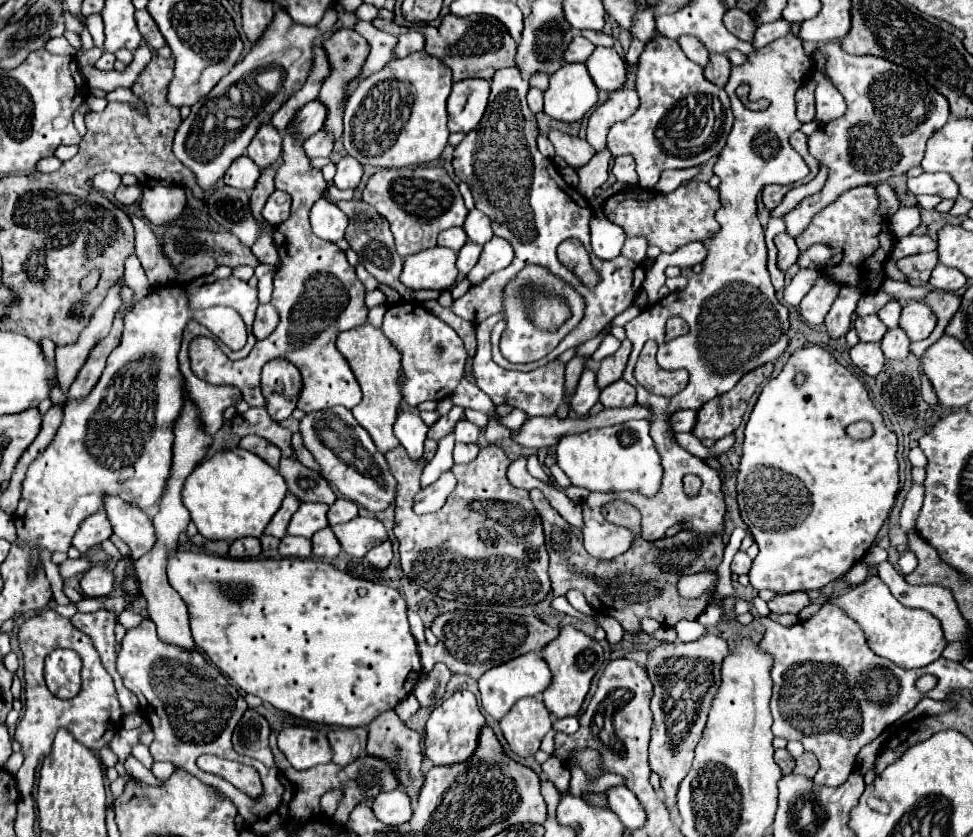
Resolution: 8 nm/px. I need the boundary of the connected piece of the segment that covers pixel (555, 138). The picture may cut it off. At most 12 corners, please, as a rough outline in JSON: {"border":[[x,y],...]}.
{"border":[[550,130],[556,156],[576,170],[588,164],[594,148],[582,138]]}

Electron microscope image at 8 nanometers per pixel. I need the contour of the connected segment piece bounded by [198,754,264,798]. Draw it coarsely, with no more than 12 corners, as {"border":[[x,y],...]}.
{"border":[[204,754],[198,768],[222,776],[248,796],[264,792],[252,766]]}

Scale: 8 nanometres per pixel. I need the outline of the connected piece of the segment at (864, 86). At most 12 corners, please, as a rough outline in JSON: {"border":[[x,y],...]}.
{"border":[[846,54],[826,74],[842,118],[808,138],[830,174],[784,216],[798,238],[848,188],[920,166],[948,100],[884,58]]}

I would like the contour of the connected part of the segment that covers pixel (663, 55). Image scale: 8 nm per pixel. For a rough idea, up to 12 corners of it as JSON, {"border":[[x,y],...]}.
{"border":[[676,40],[638,60],[640,106],[612,124],[612,158],[640,186],[700,166],[734,120],[724,88]]}

